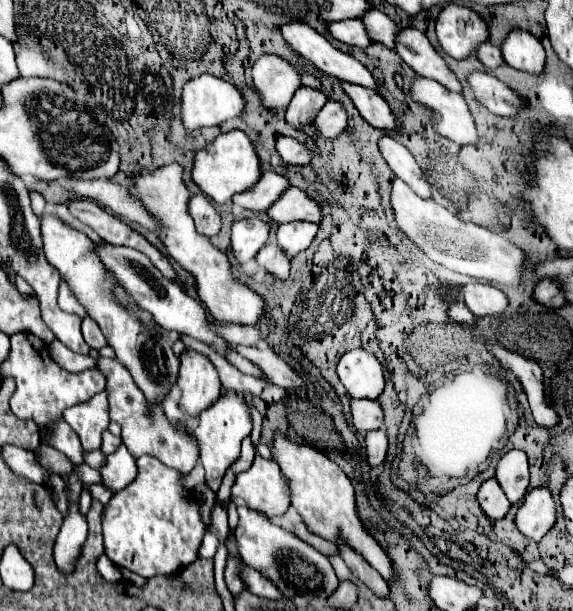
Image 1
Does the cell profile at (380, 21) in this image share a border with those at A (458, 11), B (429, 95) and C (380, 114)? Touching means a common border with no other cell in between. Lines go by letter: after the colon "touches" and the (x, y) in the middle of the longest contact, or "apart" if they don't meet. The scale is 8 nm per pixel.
A: apart
B: apart
C: apart

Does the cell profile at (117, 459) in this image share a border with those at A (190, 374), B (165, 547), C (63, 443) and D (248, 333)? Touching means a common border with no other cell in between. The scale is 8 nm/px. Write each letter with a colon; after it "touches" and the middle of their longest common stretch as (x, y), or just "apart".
A: apart
B: touches (132, 480)
C: apart
D: apart

